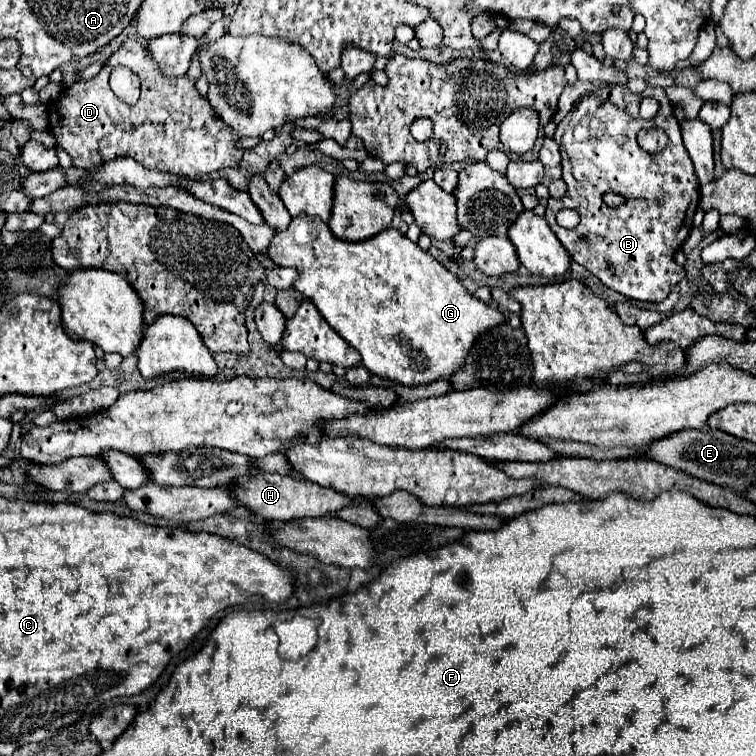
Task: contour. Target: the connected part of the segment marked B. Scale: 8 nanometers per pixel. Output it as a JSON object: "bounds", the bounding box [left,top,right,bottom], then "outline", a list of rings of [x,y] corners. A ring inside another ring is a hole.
{"bounds":[544,87,700,301],"outline":[[[622,87],[598,89],[598,91],[594,91],[594,93],[578,99],[578,101],[574,103],[572,111],[558,123],[554,141],[560,145],[560,153],[562,153],[562,179],[564,179],[564,183],[566,183],[568,189],[566,189],[566,195],[564,195],[564,197],[560,197],[560,199],[550,199],[550,201],[548,201],[548,207],[546,207],[546,215],[544,215],[544,217],[546,217],[548,225],[550,225],[550,229],[554,231],[554,235],[556,235],[556,237],[560,239],[560,243],[564,245],[564,249],[572,255],[570,259],[574,259],[576,263],[584,265],[584,267],[586,267],[590,273],[594,273],[606,287],[610,287],[612,291],[618,291],[618,293],[622,293],[622,295],[626,295],[626,297],[630,297],[630,299],[636,299],[636,301],[662,301],[662,299],[666,299],[666,295],[672,291],[672,287],[678,285],[678,283],[684,279],[684,275],[686,275],[684,267],[674,261],[674,253],[684,245],[686,237],[688,237],[690,231],[692,231],[692,217],[694,217],[694,211],[696,211],[698,199],[700,199],[700,183],[698,183],[698,179],[696,179],[696,175],[694,175],[694,165],[690,163],[690,157],[686,155],[686,147],[684,147],[682,135],[680,135],[680,123],[678,123],[678,119],[674,117],[672,105],[670,105],[670,101],[668,101],[668,97],[666,97],[666,91],[664,91],[662,87],[646,87],[642,93],[632,95],[628,89],[622,89]],[[644,97],[654,97],[654,99],[660,101],[660,113],[658,113],[654,119],[650,119],[650,121],[646,121],[646,119],[642,119],[642,117],[638,115],[638,107],[640,107],[640,101],[642,101]],[[644,127],[660,127],[660,129],[664,129],[664,131],[668,133],[668,137],[670,137],[668,147],[666,147],[664,151],[660,151],[660,153],[646,153],[644,149],[640,149],[640,145],[638,145],[638,141],[636,141],[636,135],[638,135],[638,131],[644,129]],[[608,191],[612,191],[612,193],[616,193],[616,195],[622,195],[626,201],[624,201],[622,205],[618,205],[616,209],[608,207],[608,205],[604,203],[604,199],[602,199],[604,193],[608,193]],[[560,209],[574,209],[574,211],[580,213],[580,223],[578,223],[572,231],[562,229],[562,227],[556,223],[556,213],[558,213]]]}

